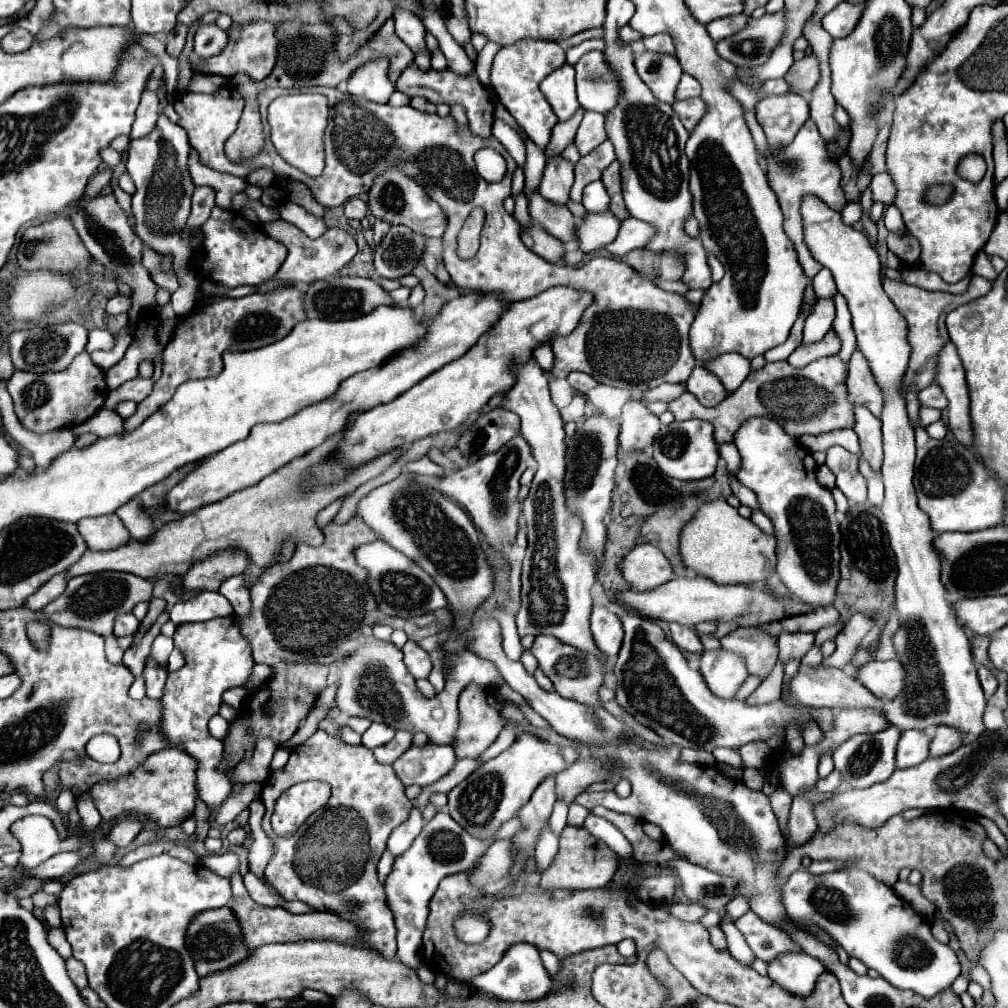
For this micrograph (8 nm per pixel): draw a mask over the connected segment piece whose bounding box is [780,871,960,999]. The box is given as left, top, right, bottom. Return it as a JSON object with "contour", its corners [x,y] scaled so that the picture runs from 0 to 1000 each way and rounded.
{"contour":[[[790,864],[774,884],[776,898],[786,914],[810,918],[833,936],[843,949],[851,949],[863,961],[869,961],[887,979],[905,981],[923,991],[940,981],[952,967],[948,945],[925,930],[921,912],[911,908],[901,894],[893,892],[885,880],[875,878],[863,866],[827,864],[806,868]]]}

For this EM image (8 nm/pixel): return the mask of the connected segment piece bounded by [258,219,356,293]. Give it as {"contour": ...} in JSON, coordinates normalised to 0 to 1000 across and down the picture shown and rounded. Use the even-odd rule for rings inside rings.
{"contour":[[[276,217],[272,221],[264,221],[260,223],[262,231],[268,233],[270,237],[278,239],[284,243],[286,247],[286,255],[282,259],[282,263],[278,265],[278,269],[274,271],[274,275],[270,275],[268,279],[256,283],[256,289],[258,291],[266,291],[266,289],[272,289],[276,285],[276,279],[300,279],[300,281],[312,281],[312,279],[317,279],[317,277],[325,277],[329,273],[333,273],[343,261],[347,261],[347,257],[353,253],[353,239],[351,235],[341,229],[341,227],[325,227],[319,235],[315,237],[308,237],[304,235],[296,225]]]}

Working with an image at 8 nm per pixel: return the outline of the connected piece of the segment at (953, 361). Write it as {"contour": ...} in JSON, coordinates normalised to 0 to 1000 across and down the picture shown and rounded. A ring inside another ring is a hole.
{"contour":[[[944,338],[937,340],[929,354],[929,380],[937,388],[940,396],[940,424],[946,434],[954,441],[964,441],[964,422],[962,422],[962,396],[960,396],[960,382],[956,376],[954,360],[948,350]]]}

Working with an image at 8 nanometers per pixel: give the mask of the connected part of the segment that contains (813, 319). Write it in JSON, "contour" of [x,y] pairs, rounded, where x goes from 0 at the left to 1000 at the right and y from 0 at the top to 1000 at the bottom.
{"contour":[[[812,297],[798,322],[798,340],[813,338],[825,326],[825,318],[827,318],[827,299]]]}

